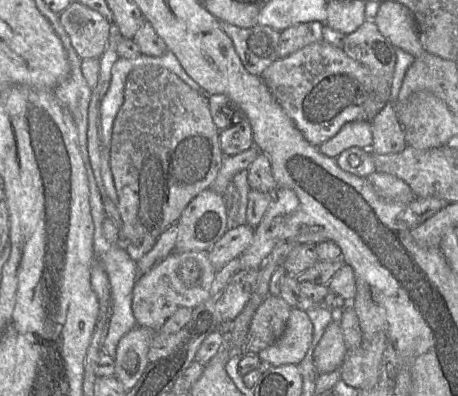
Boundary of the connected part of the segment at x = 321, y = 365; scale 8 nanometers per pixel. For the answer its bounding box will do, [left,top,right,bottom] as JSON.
[314,319,348,374]

